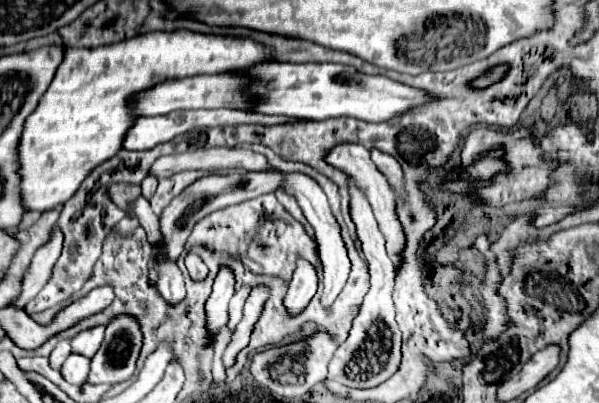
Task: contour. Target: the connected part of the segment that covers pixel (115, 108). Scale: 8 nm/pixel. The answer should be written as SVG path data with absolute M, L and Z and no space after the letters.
M190 30L176 32L152 32L142 34L124 42L98 48L66 48L64 60L58 66L52 84L40 98L36 110L26 118L24 130L18 142L18 170L20 176L20 200L24 210L46 212L62 206L78 190L80 182L96 168L100 162L112 158L120 150L120 138L124 130L136 120L130 112L128 100L132 94L162 82L164 78L184 78L196 74L220 74L228 70L238 70L250 64L270 62L268 48L260 48L250 38L230 38L214 34L196 34Z

